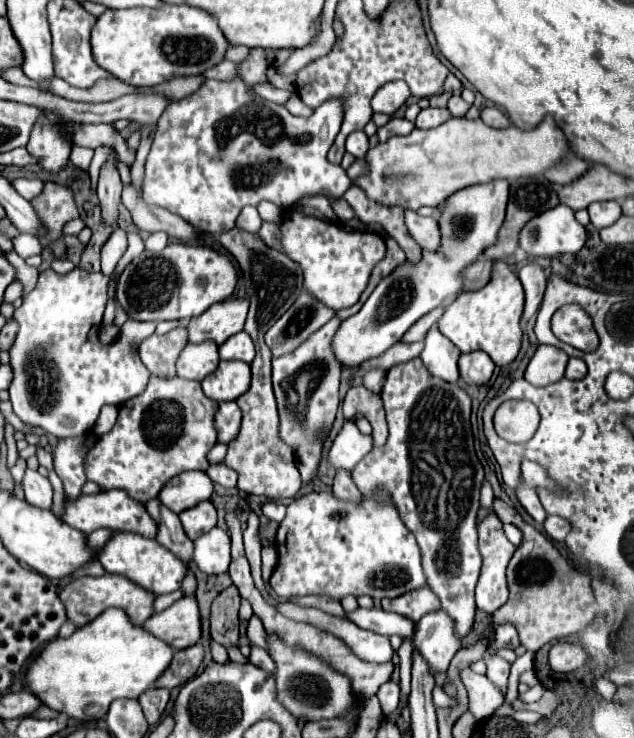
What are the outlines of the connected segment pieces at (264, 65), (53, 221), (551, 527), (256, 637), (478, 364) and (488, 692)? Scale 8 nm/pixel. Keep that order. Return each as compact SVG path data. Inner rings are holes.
M252 48L250 54L238 64L238 78L242 78L248 84L260 84L264 82L268 66L270 64L266 58L266 50Z
M46 182L44 190L32 200L32 206L48 228L48 232L40 238L42 246L48 246L58 240L62 236L62 226L68 220L80 216L74 200L74 190L58 182Z
M548 516L544 520L544 530L552 540L562 542L566 538L566 534L570 532L570 524L562 516Z
M252 614L252 618L248 620L248 640L252 644L258 644L262 648L266 648L266 634L264 634L264 626L262 626L262 620Z
M486 352L462 354L458 366L460 366L460 378L466 384L476 384L476 386L486 384L494 372L494 362Z
M468 668L468 670L460 672L460 680L468 690L470 712L474 714L476 720L484 720L484 718L492 716L492 712L504 702L498 688L494 684L490 684L488 678L482 674L476 674Z

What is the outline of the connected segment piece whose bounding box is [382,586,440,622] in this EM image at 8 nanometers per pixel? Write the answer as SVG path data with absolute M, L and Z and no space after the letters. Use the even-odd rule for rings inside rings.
M422 586L422 590L410 590L408 594L402 594L394 600L384 598L382 608L386 612L396 612L396 614L408 616L410 620L418 622L424 614L438 610L440 600L436 598L436 594L432 594L432 590L428 586Z

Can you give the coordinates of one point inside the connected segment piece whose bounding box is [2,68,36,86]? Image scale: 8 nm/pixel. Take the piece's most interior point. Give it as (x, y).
(16, 76)

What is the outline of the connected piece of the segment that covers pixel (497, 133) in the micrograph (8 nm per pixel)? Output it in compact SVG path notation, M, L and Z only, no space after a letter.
M552 116L544 118L534 130L520 130L516 126L496 130L480 118L452 118L436 128L414 128L408 136L392 136L388 142L370 148L364 158L370 174L358 176L354 186L360 186L368 198L380 204L418 210L422 206L438 206L454 192L472 184L494 178L512 182L522 176L542 174L548 166L564 158L566 152L566 138Z

